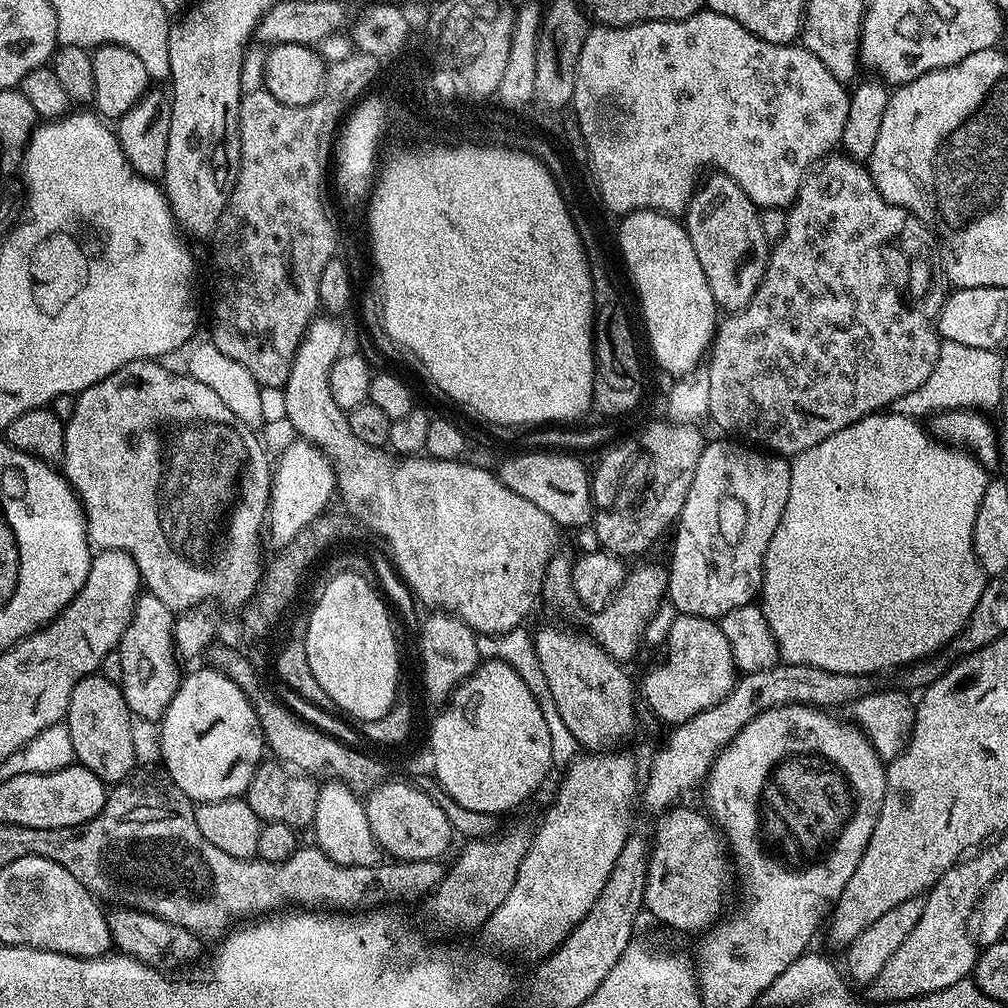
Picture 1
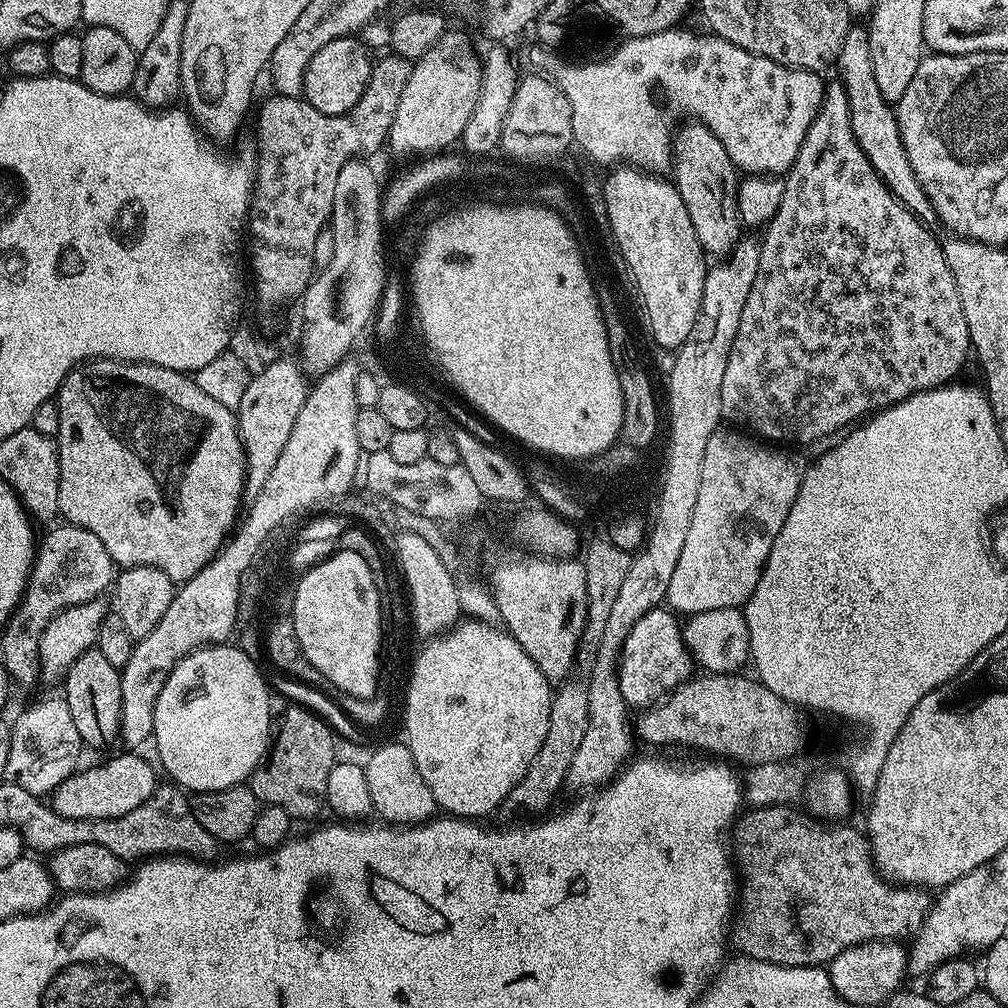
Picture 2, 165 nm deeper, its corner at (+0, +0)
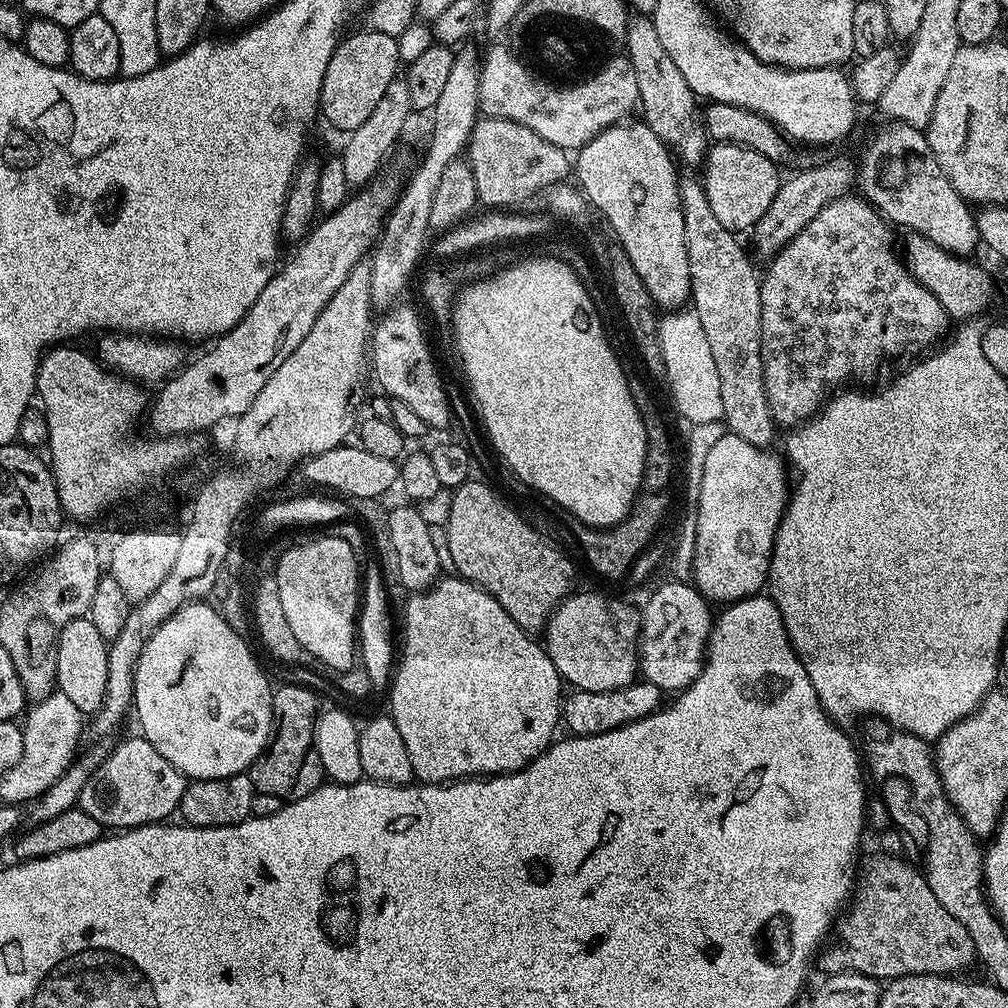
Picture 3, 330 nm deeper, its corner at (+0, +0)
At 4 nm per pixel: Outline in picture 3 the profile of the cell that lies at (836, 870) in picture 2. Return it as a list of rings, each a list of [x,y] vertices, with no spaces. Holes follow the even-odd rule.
[[[872,856],[865,864],[863,861],[850,903],[838,920],[840,936],[844,939],[843,967],[881,982],[902,975],[963,973],[963,968],[975,965],[978,960],[974,938],[938,902],[923,871],[905,860],[896,856]]]

